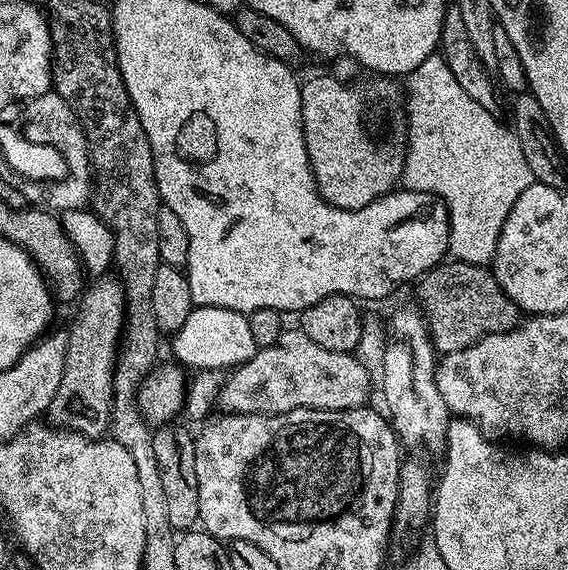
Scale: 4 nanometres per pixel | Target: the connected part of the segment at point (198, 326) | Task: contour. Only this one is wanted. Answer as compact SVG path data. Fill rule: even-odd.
M192 306L185 325L174 332L175 355L184 368L192 372L222 371L240 367L249 361L257 350L255 331L246 314L242 311L225 309L224 307L197 307Z

